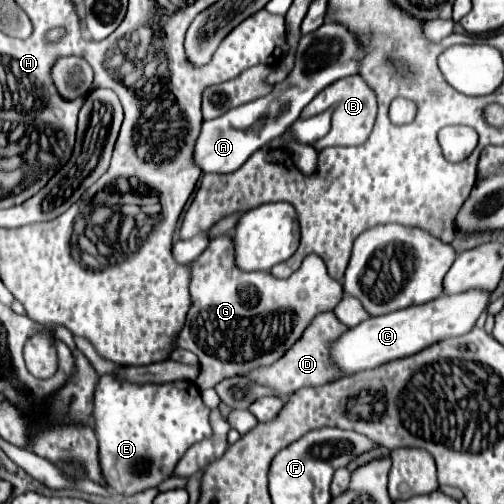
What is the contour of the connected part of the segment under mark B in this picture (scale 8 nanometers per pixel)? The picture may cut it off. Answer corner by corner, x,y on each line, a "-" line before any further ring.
346,76
342,80
336,80
334,84
328,84
326,90
320,92
320,96
314,96
314,100
302,110
300,118
312,118
326,110
332,110
332,132
314,142
316,150
328,146
360,146
368,140
376,120
376,98
368,84
360,80
360,76

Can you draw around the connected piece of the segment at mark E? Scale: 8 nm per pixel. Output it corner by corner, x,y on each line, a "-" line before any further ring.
104,374
94,396
94,418
102,474
108,486
124,496
156,488
172,474
192,444
212,436
208,414
210,408
204,406
200,390
192,382
174,380
166,384
138,384
134,388
134,384
118,380
114,374

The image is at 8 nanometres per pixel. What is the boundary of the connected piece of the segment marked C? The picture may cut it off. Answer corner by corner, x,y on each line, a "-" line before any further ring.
474,288
474,290
460,292
460,294
452,294
452,296
442,294
436,300
430,300
422,306
410,306
398,312
390,312
386,316
374,316
350,328
346,334
342,334
332,344
330,356
336,366
342,366
344,374
354,374
366,368
374,368
378,364
386,364
390,360
412,356
440,340
456,338
456,336
470,332
478,316
486,310
490,296
492,292

